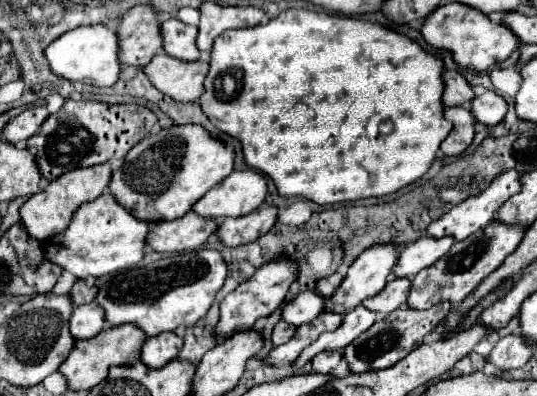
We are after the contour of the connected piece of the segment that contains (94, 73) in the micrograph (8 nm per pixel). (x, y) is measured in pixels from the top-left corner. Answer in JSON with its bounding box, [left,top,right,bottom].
[45,24,123,86]

